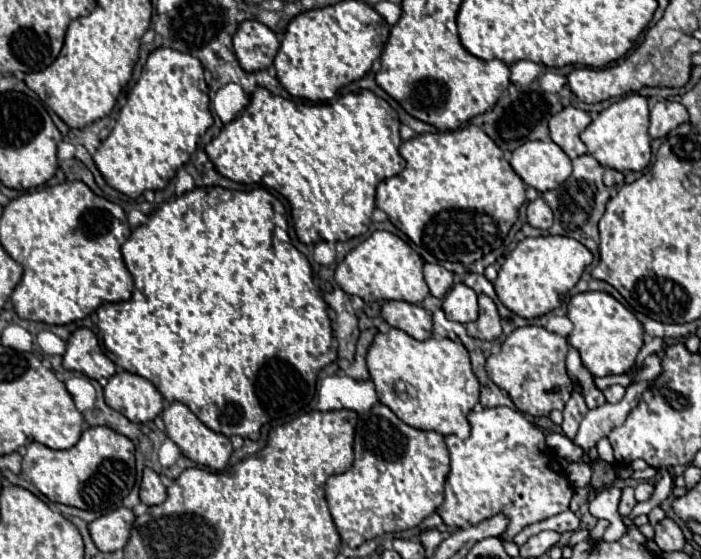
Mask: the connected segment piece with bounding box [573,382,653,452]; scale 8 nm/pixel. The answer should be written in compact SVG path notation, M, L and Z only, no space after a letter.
M633 382L627 388L627 394L623 396L621 402L603 404L599 408L587 410L573 442L579 444L585 452L589 452L589 448L595 446L599 438L607 436L613 428L617 428L625 422L625 418L629 416L629 410L633 410L633 406L637 406L637 402L641 400L643 392L649 390L649 386L653 386L653 382Z

